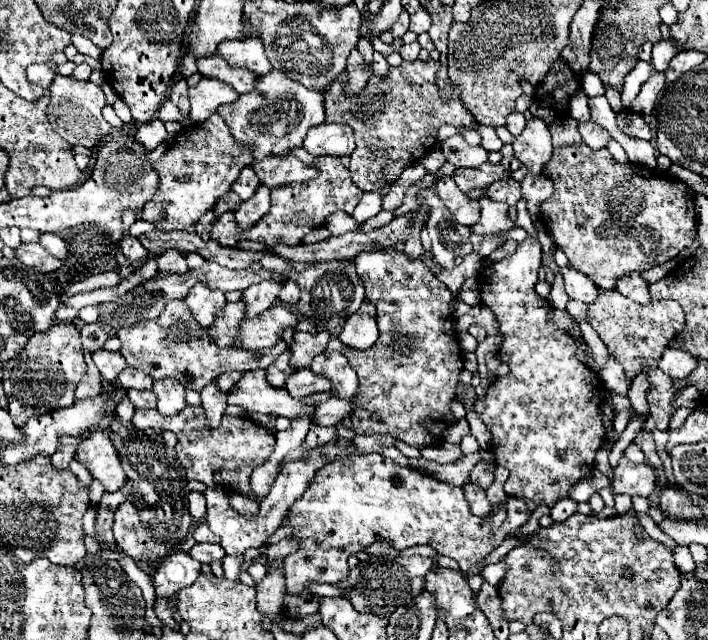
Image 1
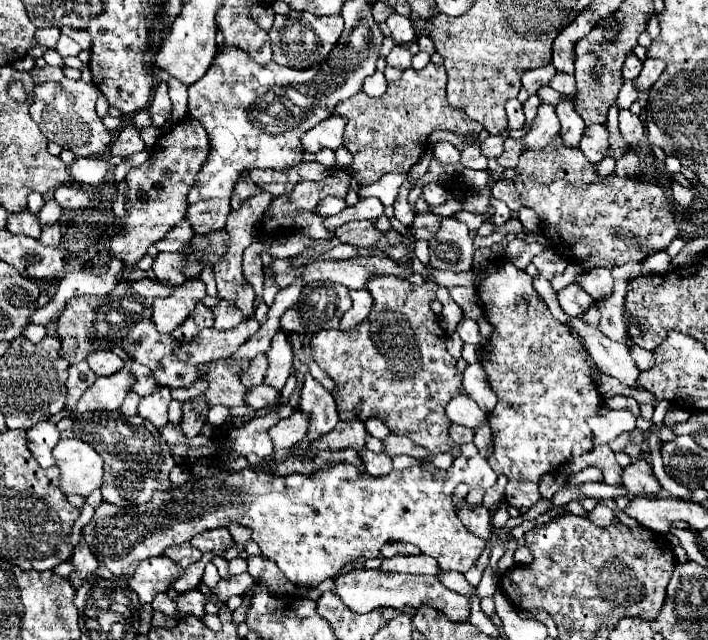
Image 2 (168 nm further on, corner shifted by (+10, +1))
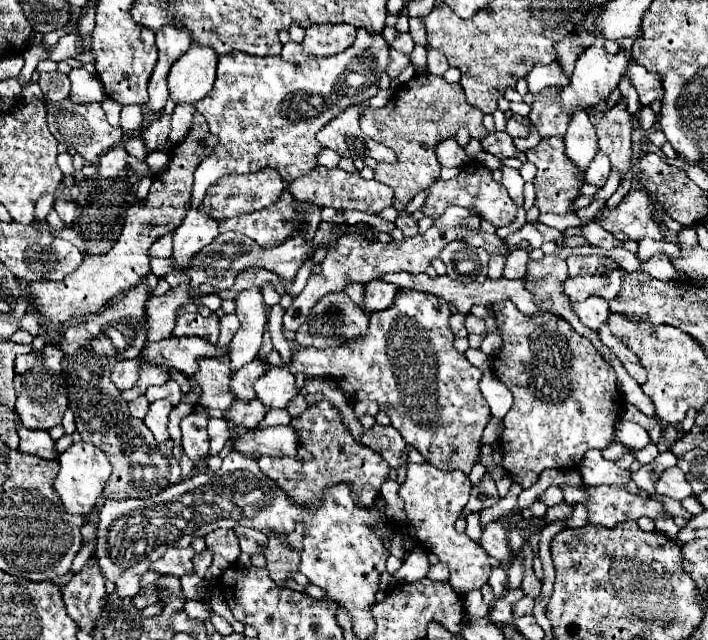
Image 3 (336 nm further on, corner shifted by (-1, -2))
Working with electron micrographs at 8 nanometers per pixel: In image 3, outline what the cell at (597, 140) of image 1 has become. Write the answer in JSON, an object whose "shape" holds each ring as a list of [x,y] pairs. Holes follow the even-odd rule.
{"shape":[[[598,152],[598,154],[594,156],[594,160],[590,162],[588,170],[586,170],[586,182],[602,188],[604,182],[606,182],[606,178],[608,178],[608,174],[610,174],[610,168],[612,168],[612,166],[610,166],[608,154]]]}

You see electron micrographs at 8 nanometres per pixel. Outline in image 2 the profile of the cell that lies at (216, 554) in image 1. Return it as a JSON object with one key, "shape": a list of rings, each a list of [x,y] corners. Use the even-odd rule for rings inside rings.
{"shape":[[[187,541],[187,543],[179,543],[179,545],[173,545],[173,547],[165,549],[163,555],[169,555],[169,559],[173,559],[173,563],[177,563],[179,567],[187,567],[187,565],[199,561],[203,553],[197,551],[197,549]]]}

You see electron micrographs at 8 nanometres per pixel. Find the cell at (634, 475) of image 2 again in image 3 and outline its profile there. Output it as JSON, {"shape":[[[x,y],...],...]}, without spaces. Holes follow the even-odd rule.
{"shape":[[[674,466],[660,474],[660,478],[656,482],[656,494],[670,496],[674,500],[684,500],[684,498],[692,496],[692,488],[688,486],[684,472],[680,472],[680,468]]]}

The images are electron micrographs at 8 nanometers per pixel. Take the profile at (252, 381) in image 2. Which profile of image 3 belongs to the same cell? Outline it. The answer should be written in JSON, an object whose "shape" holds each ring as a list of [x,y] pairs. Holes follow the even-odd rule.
{"shape":[[[252,360],[248,364],[244,364],[234,376],[232,376],[232,392],[236,394],[236,398],[240,400],[252,400],[256,398],[254,392],[254,382],[256,378],[260,378],[260,374],[266,372],[266,364],[262,360]]]}

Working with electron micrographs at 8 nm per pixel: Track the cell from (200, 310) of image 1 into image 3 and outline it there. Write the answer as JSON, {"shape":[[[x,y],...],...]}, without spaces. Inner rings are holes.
{"shape":[[[180,284],[176,288],[170,288],[170,292],[166,292],[164,296],[160,298],[152,296],[148,300],[148,310],[146,310],[150,324],[148,340],[158,342],[172,336],[180,310],[192,302],[188,294],[190,294],[190,284]]]}

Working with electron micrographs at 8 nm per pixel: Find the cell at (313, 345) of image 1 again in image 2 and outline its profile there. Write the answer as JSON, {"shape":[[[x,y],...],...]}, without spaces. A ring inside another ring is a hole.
{"shape":[[[281,331],[273,337],[271,349],[265,355],[269,359],[269,371],[265,373],[265,385],[277,387],[277,391],[281,391],[291,373],[291,361],[293,361],[291,345]]]}

